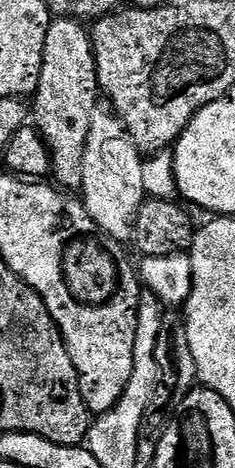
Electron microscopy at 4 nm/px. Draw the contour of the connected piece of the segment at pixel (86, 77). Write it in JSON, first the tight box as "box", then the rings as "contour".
{"box":[30,17,100,191],"contour":[[[56,17],[49,25],[38,87],[30,101],[31,124],[46,143],[52,160],[51,180],[64,191],[79,190],[82,183],[82,155],[100,93],[92,39],[89,30],[80,25],[79,20],[70,17]]]}

